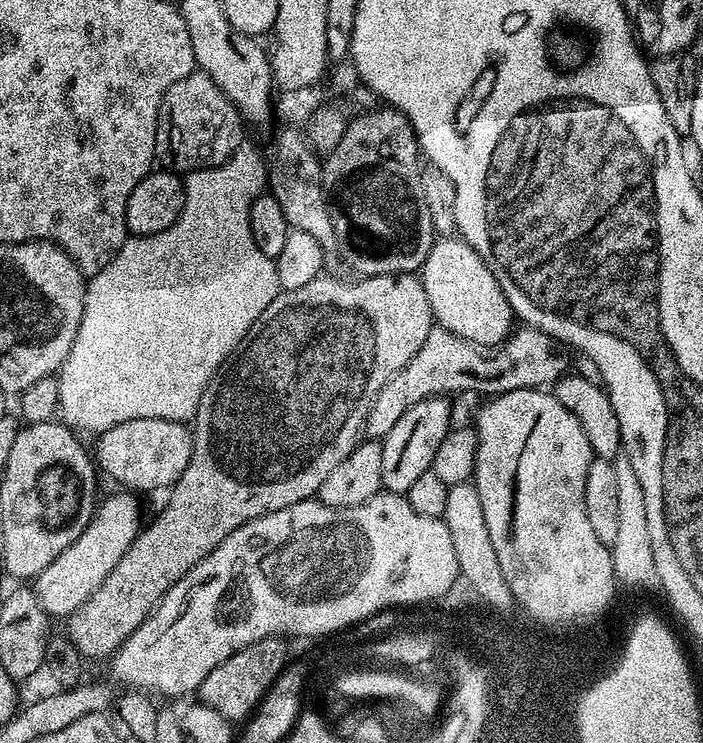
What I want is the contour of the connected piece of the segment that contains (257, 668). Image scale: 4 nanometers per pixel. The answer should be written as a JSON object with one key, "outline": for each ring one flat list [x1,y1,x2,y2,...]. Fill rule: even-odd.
{"outline":[[271,636,238,650,238,654,230,654,230,658,222,662,222,666,214,666,214,670,210,670,210,674,206,674,206,678,200,683,199,703,218,710,218,714,222,714,230,722,248,720,289,663,288,648,284,644,287,643,283,639]]}

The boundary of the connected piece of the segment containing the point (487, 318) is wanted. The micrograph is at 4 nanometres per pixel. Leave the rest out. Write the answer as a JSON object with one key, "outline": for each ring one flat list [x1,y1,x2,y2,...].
{"outline":[[462,238,435,241,422,269,422,283,430,302,433,321,439,327,471,340,477,346,495,346,513,331,514,313,502,286,484,260]]}

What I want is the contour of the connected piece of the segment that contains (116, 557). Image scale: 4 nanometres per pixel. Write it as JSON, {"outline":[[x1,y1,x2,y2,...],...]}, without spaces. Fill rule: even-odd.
{"outline":[[116,491,120,492,106,497,105,500,103,497,99,501,80,537,70,546,60,548,57,556,45,566,40,580,44,583,42,605,49,617,67,618,82,602,86,602,86,598,90,598,90,594,94,594,94,590,102,586,110,570,118,566,122,554,126,554,126,550,134,542,136,533,140,531,140,504,136,501,139,499,131,491]]}

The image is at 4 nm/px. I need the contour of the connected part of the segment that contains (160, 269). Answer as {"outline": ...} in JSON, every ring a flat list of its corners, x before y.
{"outline":[[245,142,240,145,238,150,234,150,234,154,226,163,218,165,217,168,197,168,196,171,187,173,183,177,183,181,184,205,177,220,166,230,153,236,137,236,125,240,122,247,114,254,111,262,98,275,87,281,84,289,82,322,78,326,74,346,70,346,70,354,58,373,60,381,59,411,73,429,85,428,86,431,92,432,91,434,99,434,122,422,130,422,134,418,195,421,198,402,202,398,202,394,216,379,217,372,228,363,232,353,248,337,254,322,258,318,262,318,262,310,266,310,266,306,270,306,270,302,274,302,282,291,279,276,276,273,276,261,267,257,266,254,262,254,262,250,258,250,258,242,254,242,254,234,250,226,252,204,256,197,261,195,262,189,268,182,266,160,263,155,260,157,259,150,251,142]]}

